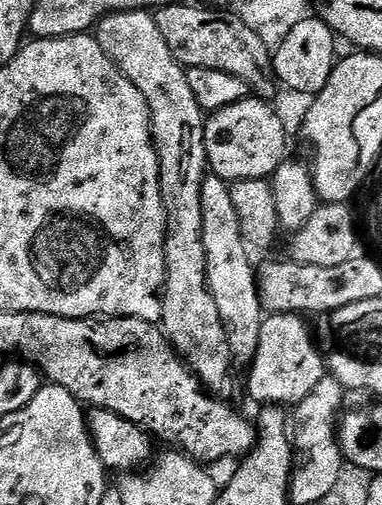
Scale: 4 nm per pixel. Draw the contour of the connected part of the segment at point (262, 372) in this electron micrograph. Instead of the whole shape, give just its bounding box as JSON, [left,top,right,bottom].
[249,314,328,405]

